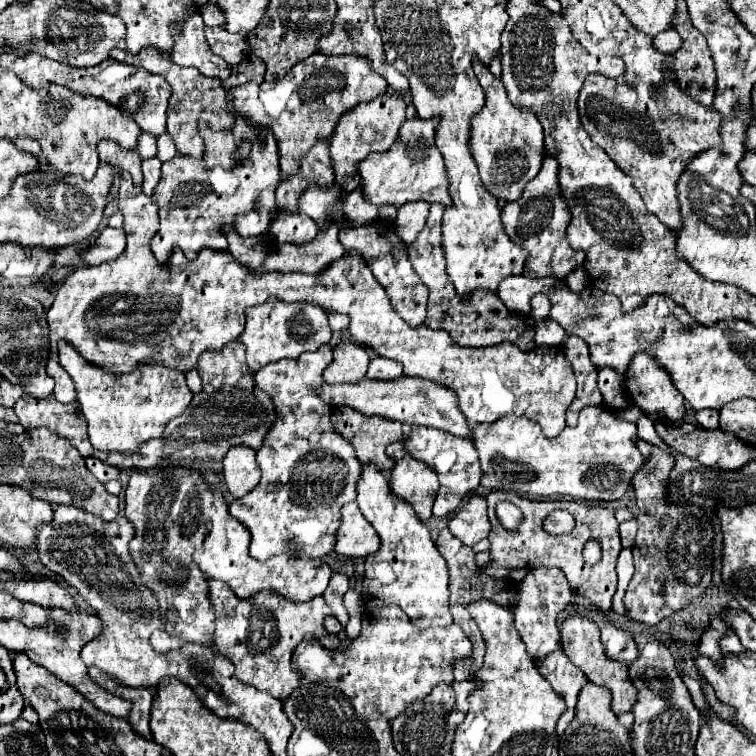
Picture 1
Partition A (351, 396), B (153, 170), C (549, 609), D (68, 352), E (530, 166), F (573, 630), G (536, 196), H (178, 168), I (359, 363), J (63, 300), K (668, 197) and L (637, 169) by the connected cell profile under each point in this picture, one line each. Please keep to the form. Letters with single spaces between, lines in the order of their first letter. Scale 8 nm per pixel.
A
B
C
D
E
F
G
H
I
J
K L

